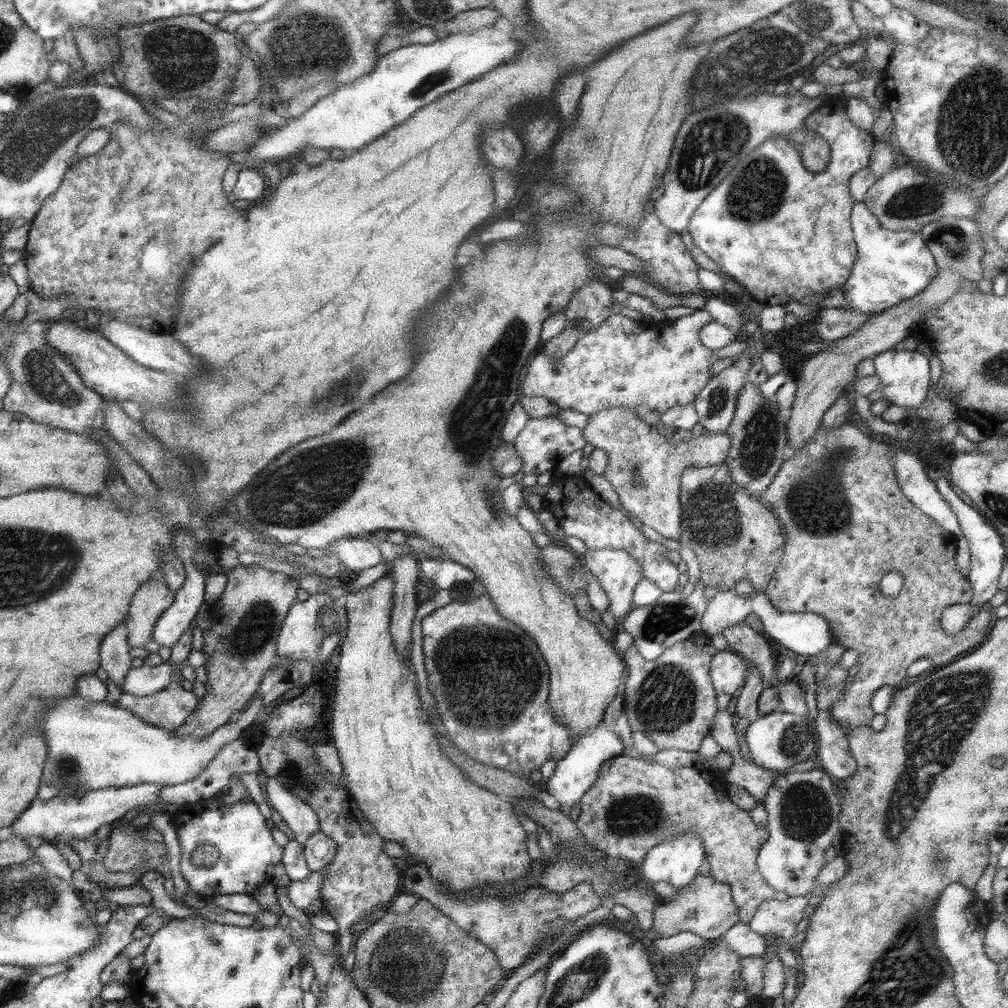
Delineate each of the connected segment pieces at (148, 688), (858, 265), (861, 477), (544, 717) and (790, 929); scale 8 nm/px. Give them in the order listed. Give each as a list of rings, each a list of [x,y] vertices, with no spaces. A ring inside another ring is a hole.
[[[166,662],[160,663],[158,666],[130,667],[124,674],[121,693],[135,697],[155,694],[171,682],[173,669]]]
[[[862,202],[852,206],[850,228],[856,257],[842,285],[843,299],[850,310],[879,314],[921,292],[936,274],[935,261],[919,233],[881,228]]]
[[[843,423],[841,426],[826,429],[821,424],[817,430],[805,441],[804,446],[796,448],[789,457],[787,457],[773,475],[771,482],[760,495],[757,496],[761,504],[765,504],[767,508],[773,510],[775,518],[777,518],[782,534],[784,535],[783,553],[779,557],[779,563],[775,567],[775,571],[771,574],[771,581],[765,587],[765,594],[769,604],[779,612],[810,612],[821,616],[827,620],[828,632],[831,633],[833,644],[842,646],[843,649],[854,650],[857,655],[857,672],[851,680],[846,682],[843,687],[841,696],[837,698],[837,702],[828,710],[831,718],[847,733],[849,730],[858,726],[867,726],[869,719],[874,715],[871,711],[871,696],[873,692],[880,686],[889,685],[894,687],[903,677],[905,677],[905,669],[911,662],[915,662],[917,658],[929,658],[932,667],[944,667],[951,664],[958,657],[971,651],[985,638],[987,634],[987,626],[994,618],[991,618],[989,612],[980,609],[976,614],[971,616],[968,625],[963,627],[959,633],[953,636],[947,636],[940,628],[939,617],[946,606],[955,604],[969,603],[971,600],[971,588],[966,576],[957,572],[955,564],[955,540],[951,534],[945,532],[938,524],[933,522],[925,513],[922,513],[913,503],[907,500],[907,497],[900,491],[894,468],[890,461],[890,456],[895,454],[899,448],[886,445],[882,442],[870,439],[865,433],[859,431],[851,424]],[[889,572],[897,572],[901,574],[903,586],[897,596],[883,596],[877,587],[879,580]]]
[[[485,595],[473,600],[471,603],[465,602],[449,602],[449,604],[438,607],[432,613],[427,614],[421,620],[421,642],[423,666],[427,676],[427,689],[433,697],[435,710],[439,714],[443,730],[447,732],[447,738],[469,758],[475,760],[479,764],[490,766],[503,772],[512,773],[524,779],[529,779],[532,770],[537,770],[546,760],[561,760],[571,746],[571,738],[569,738],[568,730],[561,722],[554,719],[549,712],[548,698],[548,670],[545,661],[542,659],[536,644],[529,639],[521,628],[513,625],[511,622],[504,620],[496,612],[496,608],[491,604],[491,600]]]
[[[812,893],[798,897],[787,897],[785,900],[769,900],[757,906],[749,922],[751,932],[772,934],[780,944],[787,944],[788,949],[796,956],[796,951],[804,941],[804,930],[797,925],[803,918],[803,909]]]

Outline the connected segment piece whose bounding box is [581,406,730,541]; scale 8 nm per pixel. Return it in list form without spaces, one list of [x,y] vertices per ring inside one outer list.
[[[620,406],[606,408],[587,417],[587,425],[581,434],[585,442],[607,455],[602,475],[617,494],[621,506],[659,536],[677,541],[681,520],[678,497],[681,473],[688,466],[705,468],[724,462],[729,437],[725,432],[711,434],[702,431],[686,443],[674,443],[667,441],[661,430],[657,431],[653,425],[638,419],[633,410],[625,410]]]

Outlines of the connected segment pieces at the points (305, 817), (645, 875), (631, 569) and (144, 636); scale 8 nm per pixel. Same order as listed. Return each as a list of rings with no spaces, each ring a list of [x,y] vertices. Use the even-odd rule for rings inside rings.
[[[263,776],[261,788],[266,804],[285,822],[285,826],[291,830],[295,842],[302,845],[313,833],[319,833],[317,815],[305,801],[299,800],[274,778]]]
[[[693,831],[679,833],[679,835],[663,841],[663,843],[656,844],[656,846],[645,853],[642,861],[639,863],[639,878],[645,880],[647,884],[666,882],[666,884],[671,884],[673,888],[681,889],[692,882],[693,878],[698,875],[697,868],[701,866],[704,856],[705,853],[697,833],[693,833]]]
[[[623,549],[590,550],[580,554],[579,561],[595,577],[601,591],[607,595],[609,604],[606,610],[619,623],[630,613],[631,594],[642,580],[641,569],[629,553]]]
[[[147,580],[137,588],[130,598],[127,616],[125,616],[125,632],[128,645],[141,647],[150,639],[155,620],[169,608],[174,594],[167,589],[162,580]]]

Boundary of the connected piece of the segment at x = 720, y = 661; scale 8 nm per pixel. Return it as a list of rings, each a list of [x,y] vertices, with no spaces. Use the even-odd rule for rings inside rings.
[[[716,651],[709,663],[708,675],[716,694],[732,696],[743,686],[747,671],[745,660],[730,651]]]

